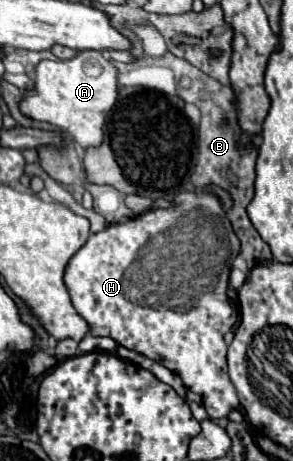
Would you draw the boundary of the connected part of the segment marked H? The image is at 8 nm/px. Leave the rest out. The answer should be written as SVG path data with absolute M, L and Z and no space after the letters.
M201 188L195 192L183 192L175 198L175 204L177 204L177 208L173 208L173 210L147 210L147 212L131 218L125 224L109 224L105 230L91 234L87 244L69 260L69 266L65 270L65 284L67 284L67 290L71 294L71 302L73 302L75 310L89 322L91 332L95 336L111 336L121 346L125 346L133 352L139 352L139 354L163 364L171 372L179 374L183 384L191 392L201 394L203 406L211 418L225 418L229 414L229 410L239 406L235 386L231 384L231 380L227 376L227 344L223 342L223 334L227 334L233 328L233 324L237 322L237 306L231 300L227 300L225 292L227 292L227 278L229 278L231 262L239 254L239 240L237 240L237 236L235 236L235 232L233 232L233 228L225 216L225 210L221 208L219 200L213 194L203 192Z

